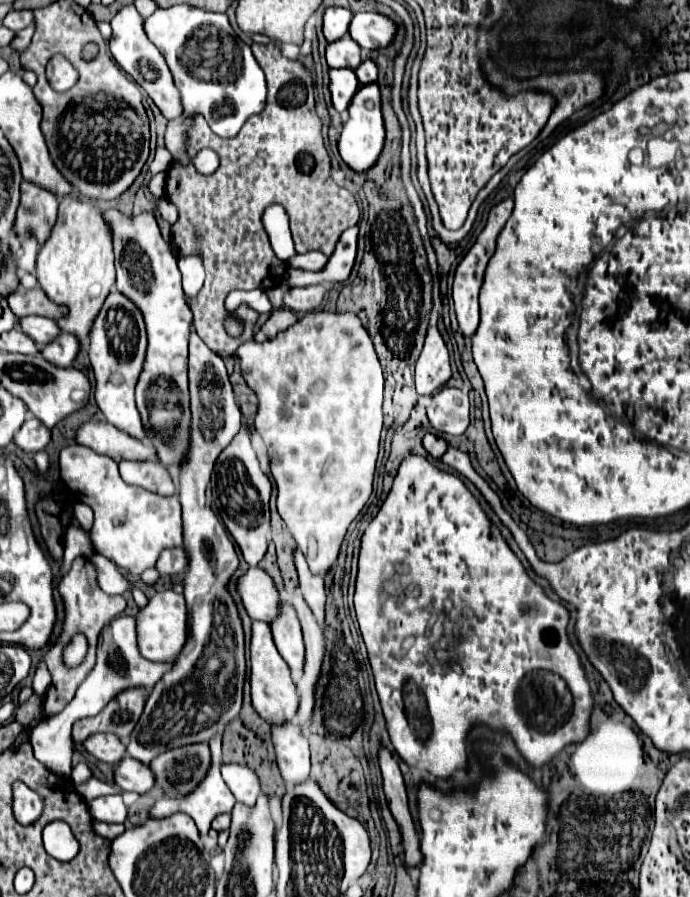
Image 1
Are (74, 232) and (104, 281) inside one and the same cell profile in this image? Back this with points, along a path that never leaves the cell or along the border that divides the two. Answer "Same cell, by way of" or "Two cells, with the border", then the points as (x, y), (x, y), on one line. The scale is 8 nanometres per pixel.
Same cell, by way of (96, 251)

